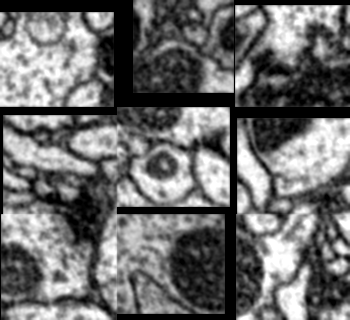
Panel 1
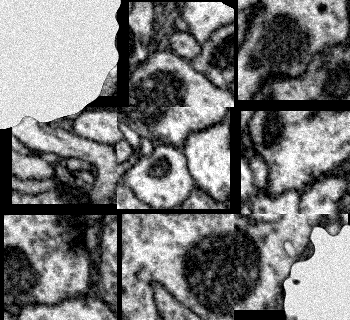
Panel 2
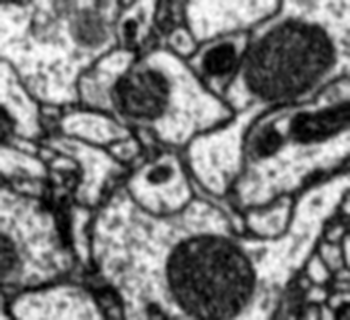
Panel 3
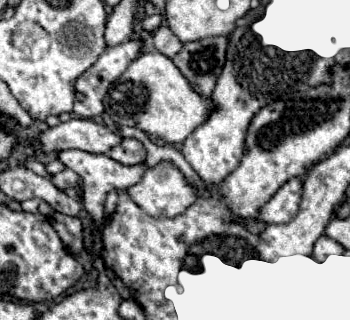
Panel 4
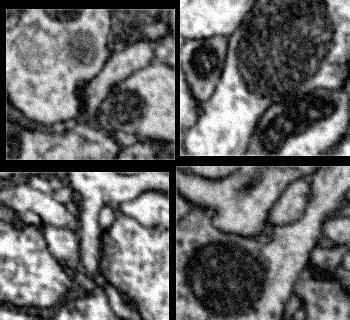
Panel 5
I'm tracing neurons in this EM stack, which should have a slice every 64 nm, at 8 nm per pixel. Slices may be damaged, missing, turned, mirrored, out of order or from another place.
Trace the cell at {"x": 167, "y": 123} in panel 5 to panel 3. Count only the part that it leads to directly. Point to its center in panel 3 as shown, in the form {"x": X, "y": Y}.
{"x": 161, "y": 95}

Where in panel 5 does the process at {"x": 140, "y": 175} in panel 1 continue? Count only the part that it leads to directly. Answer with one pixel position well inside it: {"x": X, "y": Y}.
{"x": 155, "y": 210}

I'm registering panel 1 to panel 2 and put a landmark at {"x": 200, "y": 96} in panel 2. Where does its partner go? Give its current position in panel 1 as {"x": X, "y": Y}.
{"x": 204, "y": 80}

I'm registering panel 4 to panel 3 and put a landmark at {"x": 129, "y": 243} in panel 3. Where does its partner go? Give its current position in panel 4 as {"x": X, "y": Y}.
{"x": 138, "y": 247}

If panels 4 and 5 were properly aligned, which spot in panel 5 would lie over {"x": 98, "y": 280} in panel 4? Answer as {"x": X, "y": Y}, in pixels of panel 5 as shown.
{"x": 92, "y": 291}

